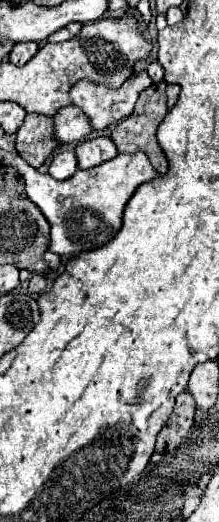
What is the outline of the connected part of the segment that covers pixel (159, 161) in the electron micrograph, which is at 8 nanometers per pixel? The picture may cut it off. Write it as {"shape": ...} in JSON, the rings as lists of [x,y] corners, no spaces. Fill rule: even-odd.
{"shape":[[[165,81],[153,83],[151,87],[147,87],[147,89],[139,95],[137,105],[135,105],[135,111],[133,111],[127,119],[123,119],[123,121],[119,121],[117,125],[113,125],[113,133],[111,133],[111,139],[115,141],[119,153],[129,153],[129,155],[131,155],[131,153],[135,153],[135,151],[143,151],[143,153],[147,153],[151,165],[153,165],[159,173],[165,173],[165,169],[167,169],[167,159],[165,159],[165,155],[163,155],[163,151],[161,151],[161,147],[159,147],[159,143],[157,143],[157,137],[155,137],[155,131],[157,131],[159,123],[161,123],[163,117],[167,115],[165,87],[167,87]]]}

